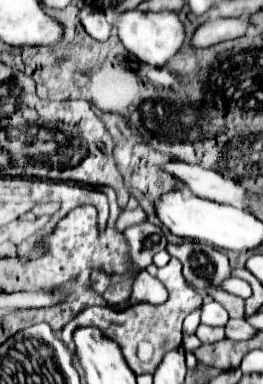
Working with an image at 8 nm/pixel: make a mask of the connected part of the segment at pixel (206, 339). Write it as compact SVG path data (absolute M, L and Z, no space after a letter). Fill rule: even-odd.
M199 324L197 330L195 330L197 338L203 342L203 344L213 344L221 338L225 338L223 334L223 328L215 328L215 326L207 326L207 324Z

